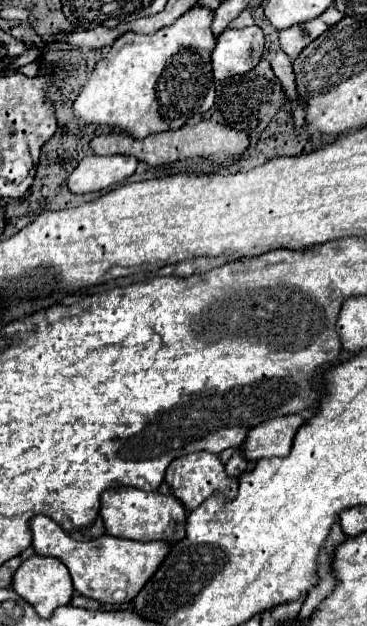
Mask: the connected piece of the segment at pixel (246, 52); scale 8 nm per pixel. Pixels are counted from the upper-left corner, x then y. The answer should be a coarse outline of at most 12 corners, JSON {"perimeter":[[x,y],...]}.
{"perimeter":[[257,25],[225,29],[211,55],[213,77],[251,71],[263,55]]}

